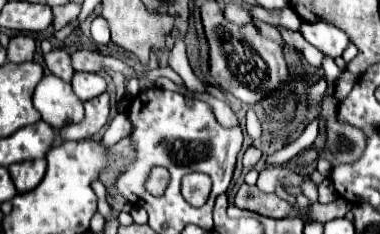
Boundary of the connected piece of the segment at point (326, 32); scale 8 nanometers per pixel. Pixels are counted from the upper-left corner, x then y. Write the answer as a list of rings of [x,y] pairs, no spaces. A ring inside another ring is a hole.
[[[303,23],[301,35],[315,45],[319,51],[335,59],[343,54],[345,47],[350,43],[349,37],[341,31],[337,31],[329,23]]]

